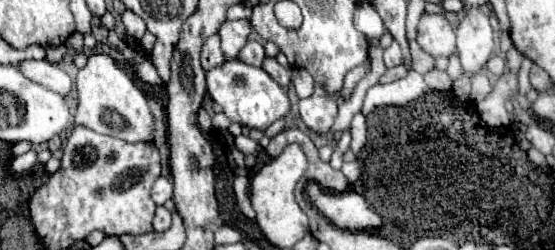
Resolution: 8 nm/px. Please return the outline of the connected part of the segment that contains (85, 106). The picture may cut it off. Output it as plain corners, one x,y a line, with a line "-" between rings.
104,53
90,55
88,65
80,69
76,77
76,91
78,91
78,111
76,111
76,125
86,125
88,129
118,137
128,143
154,143
154,115
148,107
146,97
138,91
134,81

